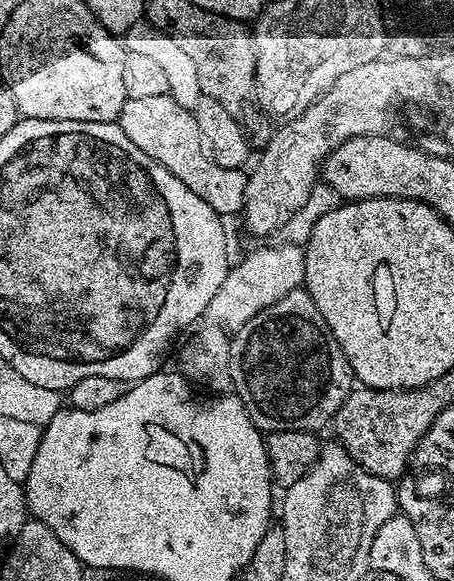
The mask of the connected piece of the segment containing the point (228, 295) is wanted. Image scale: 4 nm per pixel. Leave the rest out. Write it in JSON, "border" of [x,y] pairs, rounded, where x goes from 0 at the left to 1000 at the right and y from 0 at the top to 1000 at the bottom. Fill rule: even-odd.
{"border":[[[619,418],[586,422],[551,435],[533,451],[509,454],[485,501],[467,508],[467,522],[454,530],[460,558],[482,566],[522,570],[546,556],[581,528],[599,528],[608,515],[634,508],[634,501],[659,496],[674,482],[674,432],[663,420]],[[463,546],[463,547],[460,547]]]}

